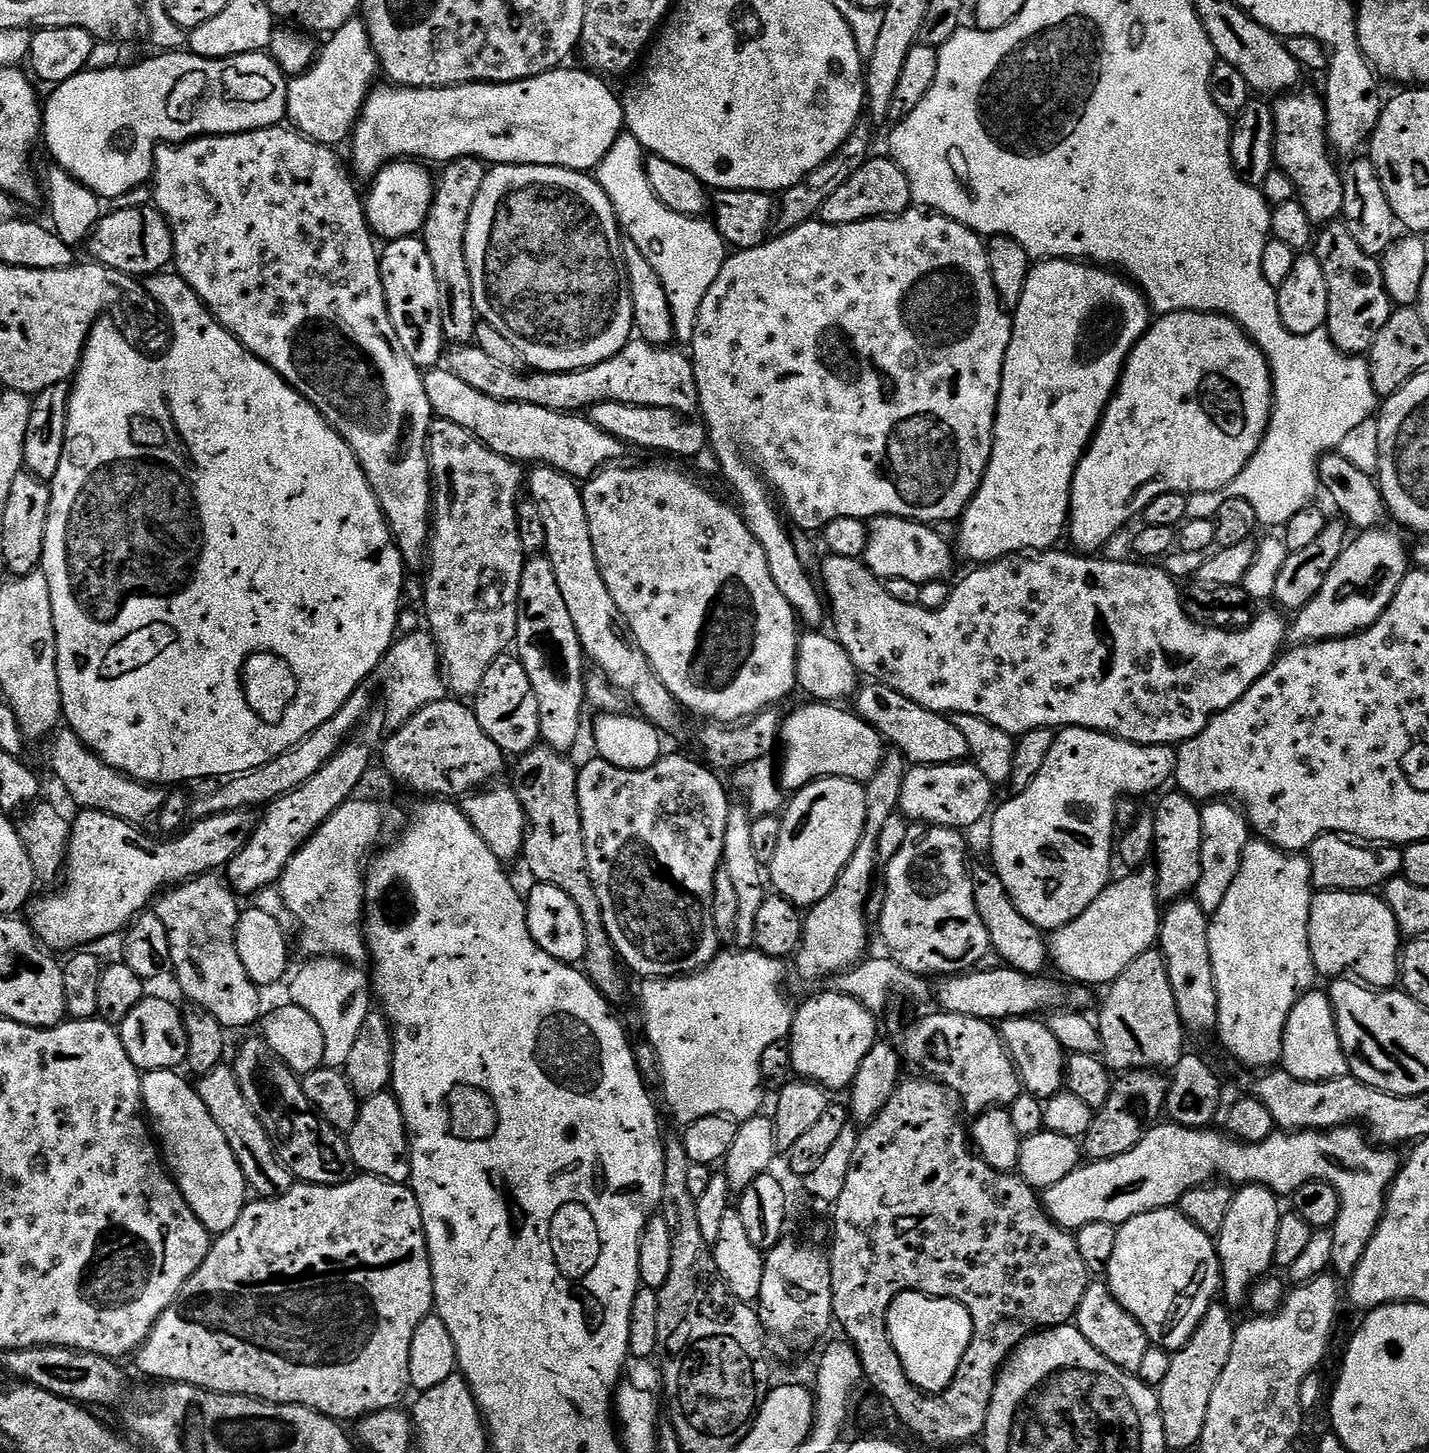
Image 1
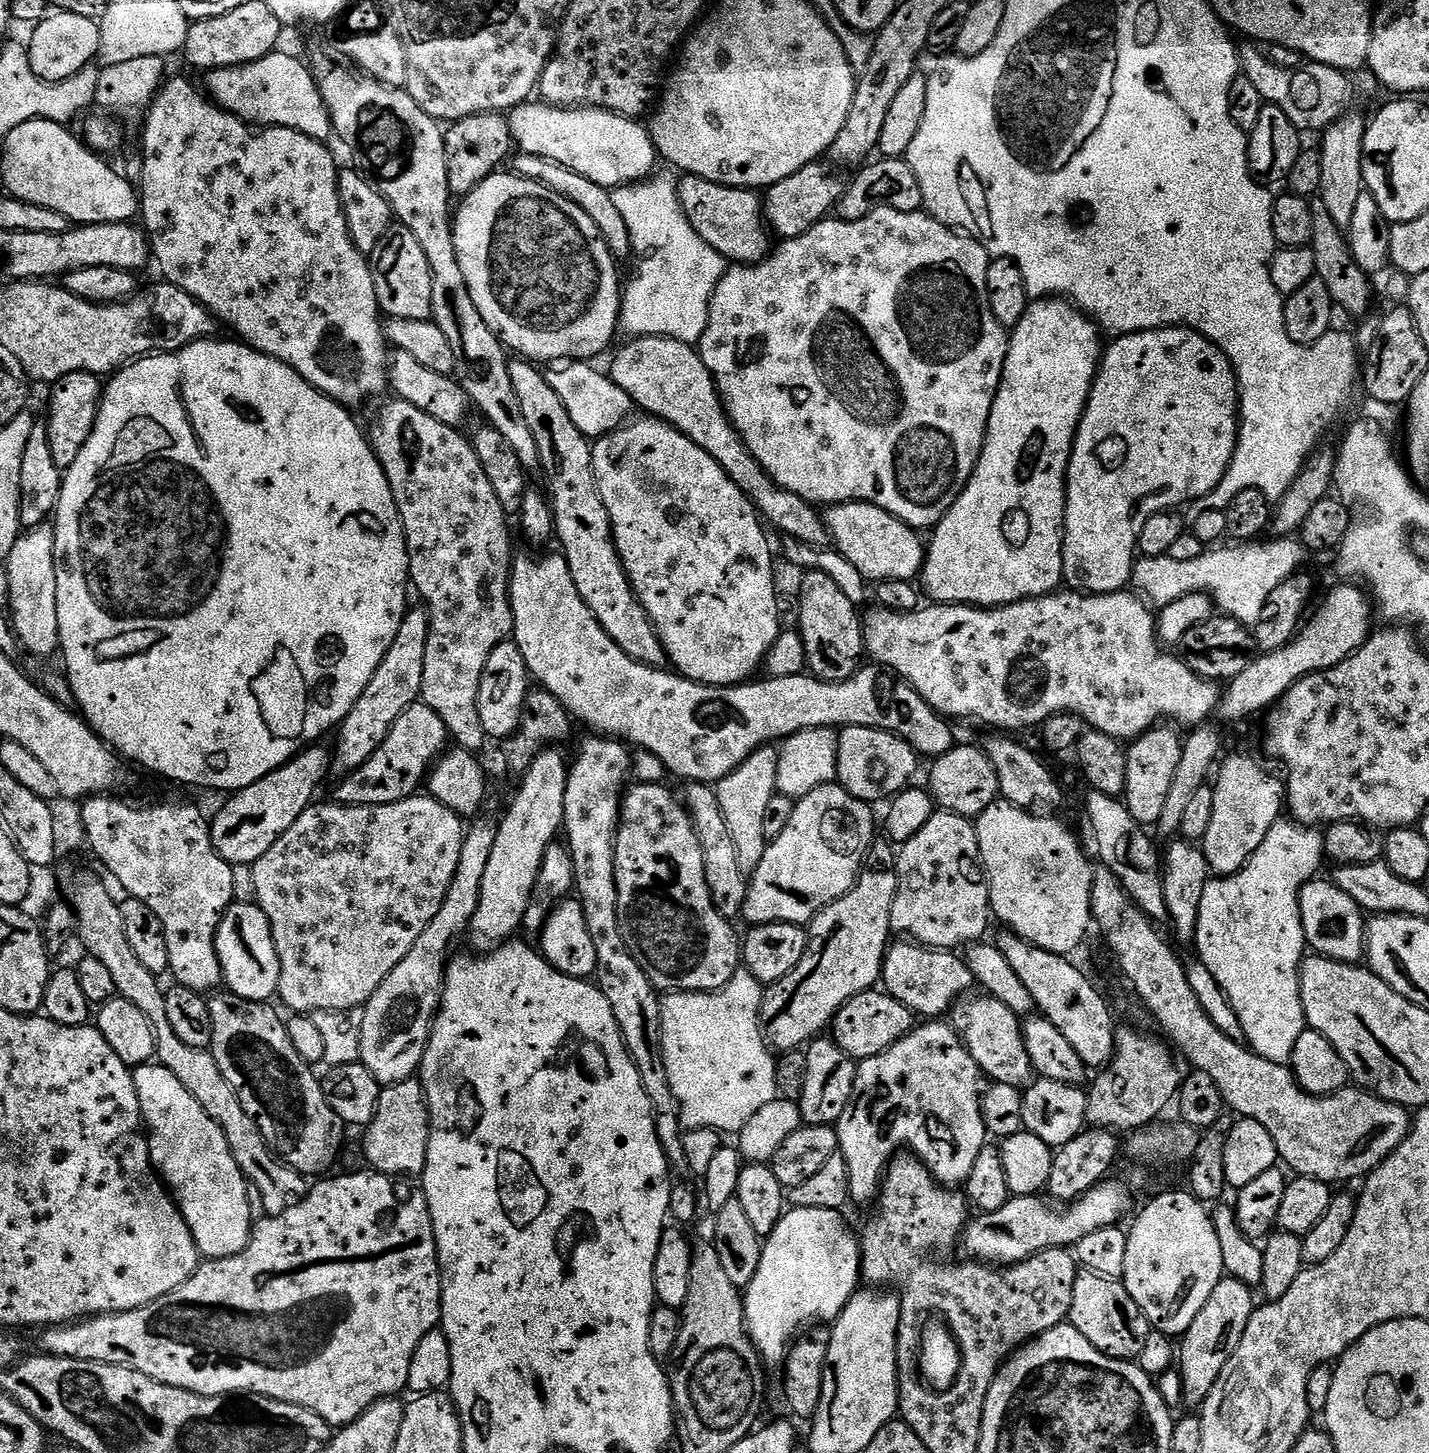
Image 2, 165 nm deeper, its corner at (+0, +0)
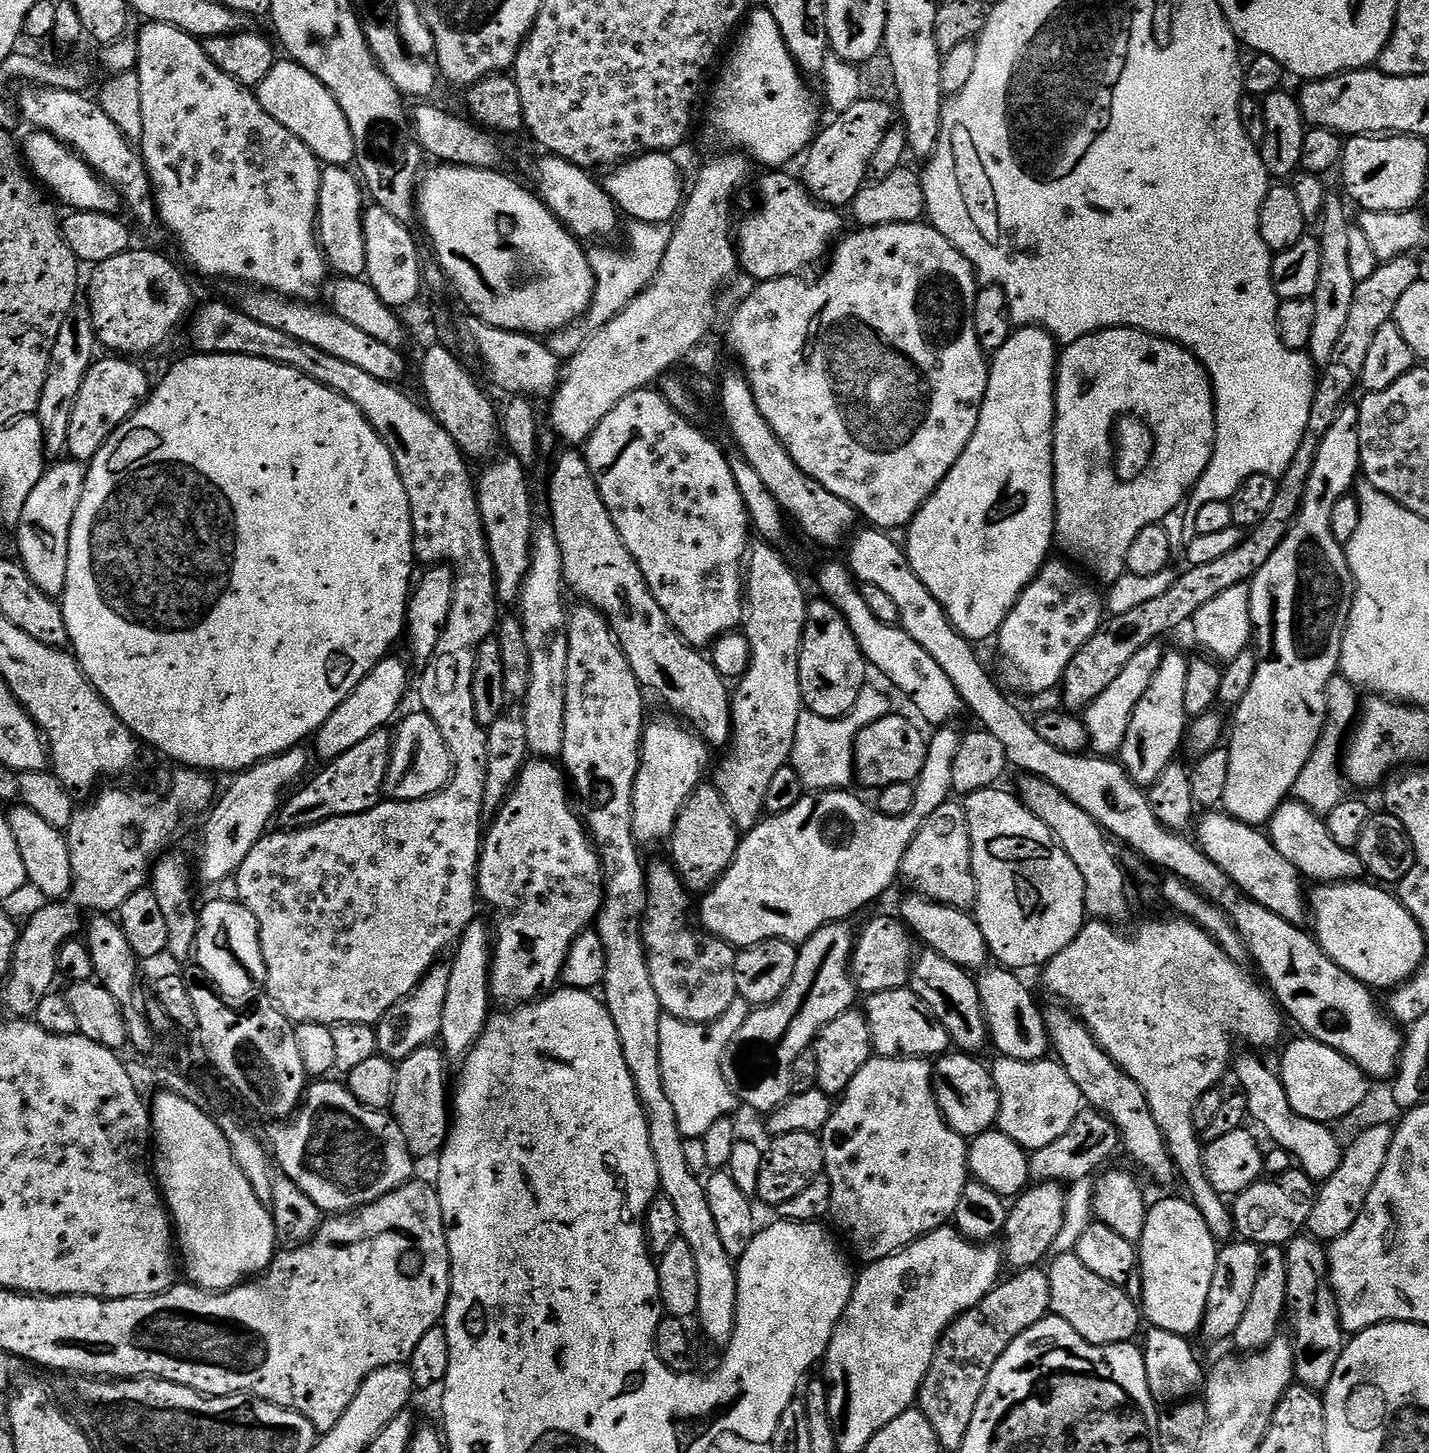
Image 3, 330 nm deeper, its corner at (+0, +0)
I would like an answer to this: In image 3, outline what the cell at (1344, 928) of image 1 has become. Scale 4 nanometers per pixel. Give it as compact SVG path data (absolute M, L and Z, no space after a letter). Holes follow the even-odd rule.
M1208 810L1203 815L1194 828L1200 849L1231 878L1233 885L1247 899L1266 906L1266 910L1278 914L1286 922L1303 925L1304 916L1306 920L1306 896L1300 893L1300 871L1278 854L1271 839L1259 827L1238 822L1223 810Z

